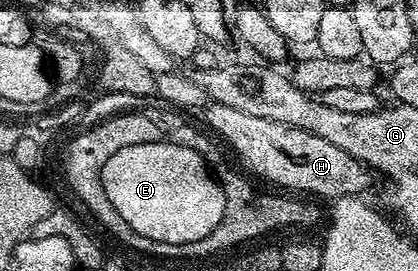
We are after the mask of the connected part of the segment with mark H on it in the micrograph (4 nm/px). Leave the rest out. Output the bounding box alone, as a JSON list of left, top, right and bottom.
[206,102,374,200]

